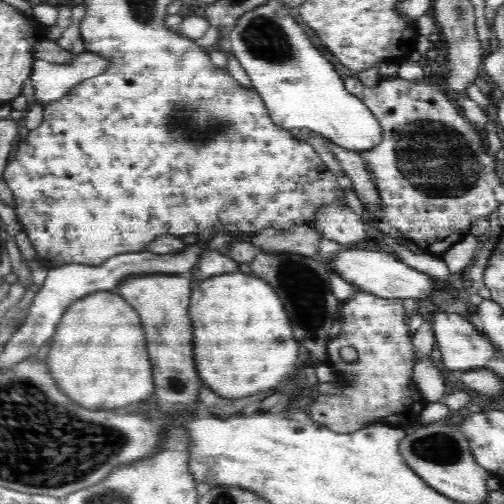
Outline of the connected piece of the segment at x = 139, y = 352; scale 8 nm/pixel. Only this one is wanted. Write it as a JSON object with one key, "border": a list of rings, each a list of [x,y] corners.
{"border":[[[96,292],[76,299],[60,319],[51,338],[48,368],[56,386],[88,410],[116,410],[152,396],[153,374],[140,318],[124,298]]]}

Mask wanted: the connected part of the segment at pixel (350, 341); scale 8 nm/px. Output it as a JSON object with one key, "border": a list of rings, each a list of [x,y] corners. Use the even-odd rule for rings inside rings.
{"border":[[[357,291],[354,298],[346,300],[340,308],[344,324],[340,334],[327,344],[327,356],[332,368],[344,376],[344,390],[338,394],[318,396],[308,412],[310,419],[338,434],[360,430],[368,424],[390,424],[393,428],[406,428],[418,422],[418,414],[428,406],[429,400],[422,400],[420,389],[412,384],[414,370],[414,344],[408,336],[404,320],[402,299],[382,298],[378,295]],[[350,346],[358,353],[354,362],[340,358],[340,348]]]}

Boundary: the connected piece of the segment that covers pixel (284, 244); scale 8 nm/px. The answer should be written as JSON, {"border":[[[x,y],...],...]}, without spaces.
{"border":[[[312,225],[296,226],[296,229],[260,230],[250,242],[264,253],[291,253],[302,257],[316,257],[320,248],[321,234]]]}

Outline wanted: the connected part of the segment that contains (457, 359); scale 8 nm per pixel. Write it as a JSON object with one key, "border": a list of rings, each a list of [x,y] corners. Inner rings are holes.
{"border":[[[440,312],[430,320],[432,323],[435,344],[441,352],[442,361],[450,370],[474,370],[485,368],[498,352],[499,347],[492,342],[492,338],[481,331],[472,319],[463,318],[460,314]]]}

